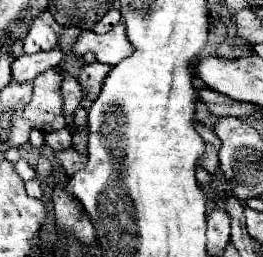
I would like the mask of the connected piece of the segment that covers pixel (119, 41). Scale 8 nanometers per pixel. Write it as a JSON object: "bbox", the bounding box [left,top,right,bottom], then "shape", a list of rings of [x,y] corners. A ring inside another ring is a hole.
{"bbox":[72,24,132,64],"shape":[[[116,24],[106,34],[96,34],[94,30],[82,30],[72,46],[74,56],[84,56],[86,52],[92,52],[98,62],[104,64],[118,64],[126,56],[130,56],[132,46],[128,44],[128,38],[124,34],[124,24]]]}

